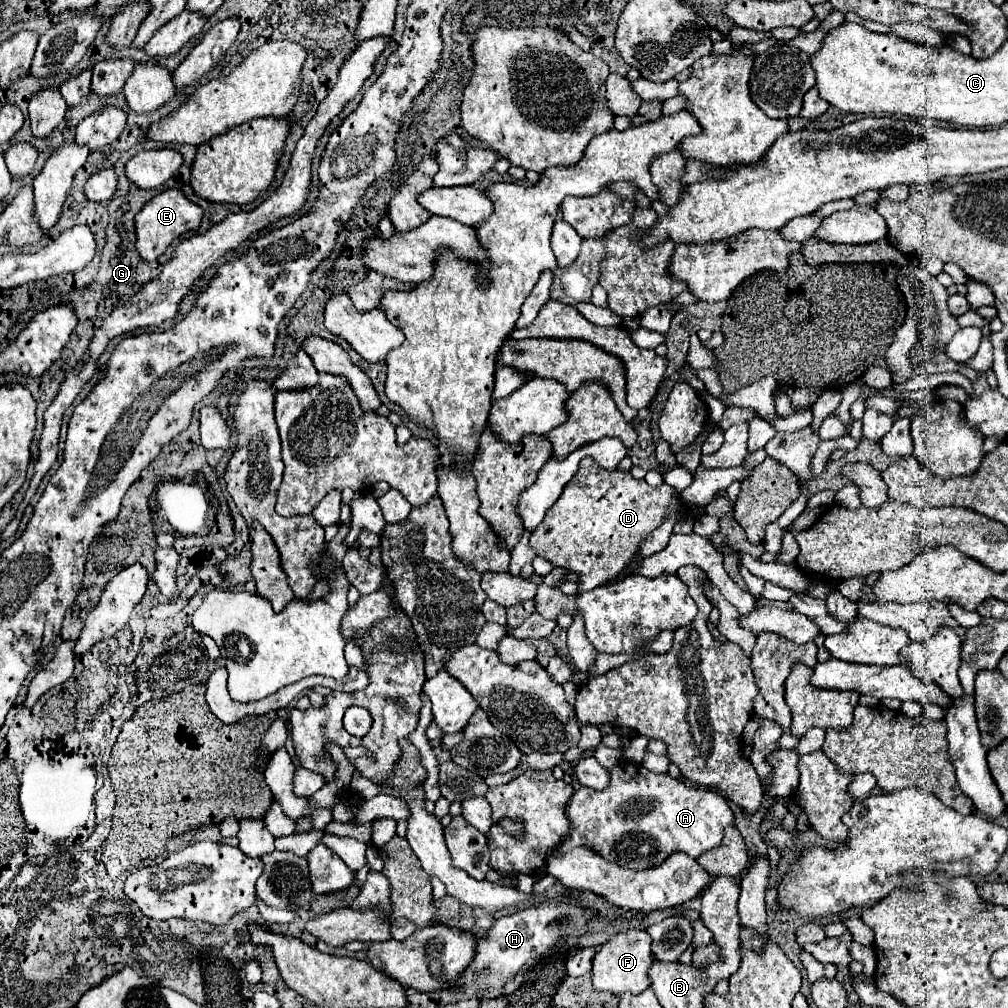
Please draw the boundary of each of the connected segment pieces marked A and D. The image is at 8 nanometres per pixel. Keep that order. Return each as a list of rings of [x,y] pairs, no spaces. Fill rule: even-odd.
[[[620,760],[608,772],[610,772],[610,784],[604,790],[598,792],[590,788],[578,788],[570,798],[566,810],[570,820],[570,834],[560,844],[560,852],[586,846],[598,852],[604,860],[614,862],[618,866],[630,870],[648,870],[660,866],[674,852],[684,852],[690,858],[698,858],[702,852],[718,846],[724,828],[728,824],[734,824],[734,816],[728,802],[712,790],[686,786],[684,782],[672,778],[670,774],[654,774],[642,764],[630,760]]]
[[[582,458],[578,472],[566,484],[556,504],[546,512],[542,524],[530,534],[528,544],[536,552],[536,556],[548,560],[552,566],[560,566],[570,572],[576,572],[578,594],[582,594],[596,586],[602,586],[606,580],[616,578],[632,560],[638,544],[662,524],[664,516],[670,512],[676,500],[678,498],[674,496],[674,488],[668,484],[662,484],[660,488],[652,488],[646,484],[646,480],[636,480],[628,470],[610,472],[602,468],[598,462],[594,462],[592,458]]]

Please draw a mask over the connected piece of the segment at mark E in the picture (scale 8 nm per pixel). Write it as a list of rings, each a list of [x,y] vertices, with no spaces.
[[[164,190],[150,198],[144,208],[134,216],[134,228],[136,228],[136,250],[146,262],[154,262],[178,236],[182,236],[188,230],[198,230],[202,222],[202,208],[194,206],[186,200],[186,196],[180,190]]]

